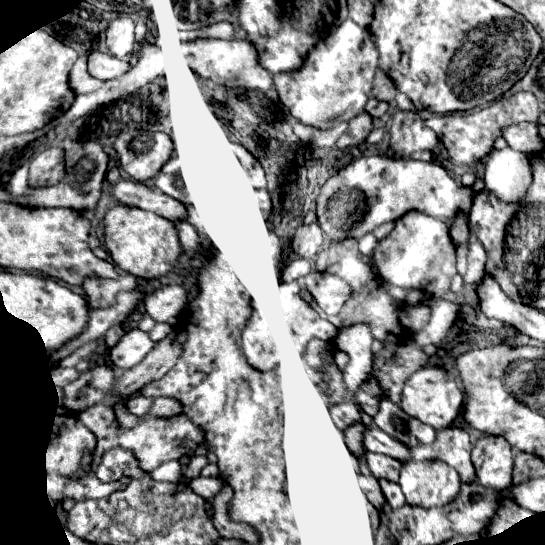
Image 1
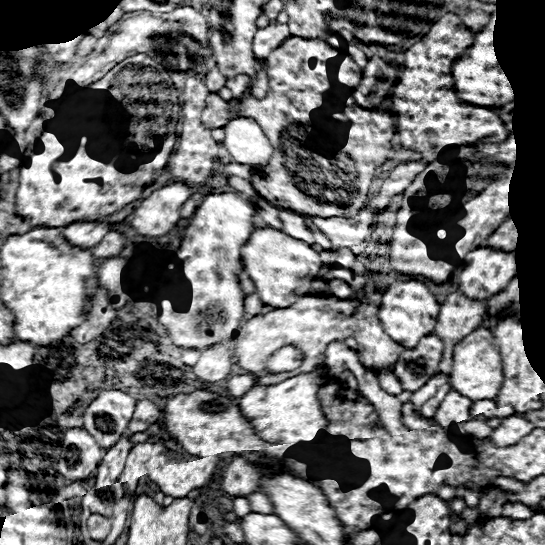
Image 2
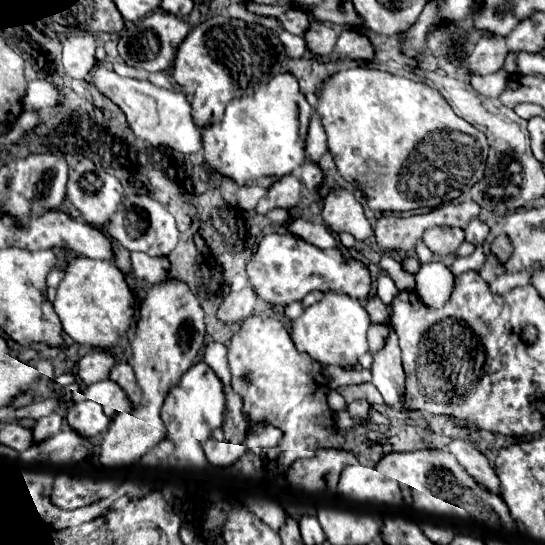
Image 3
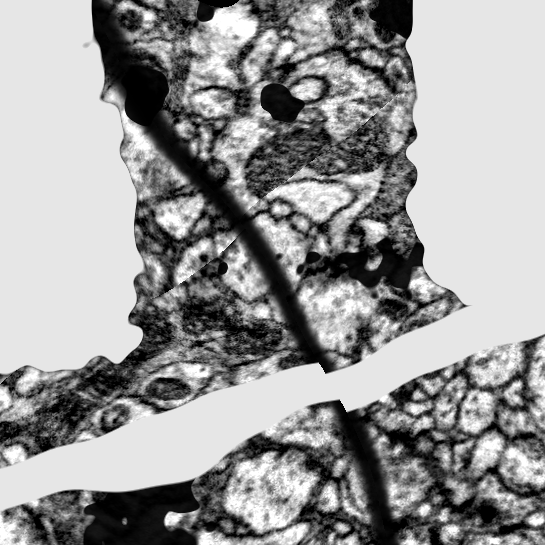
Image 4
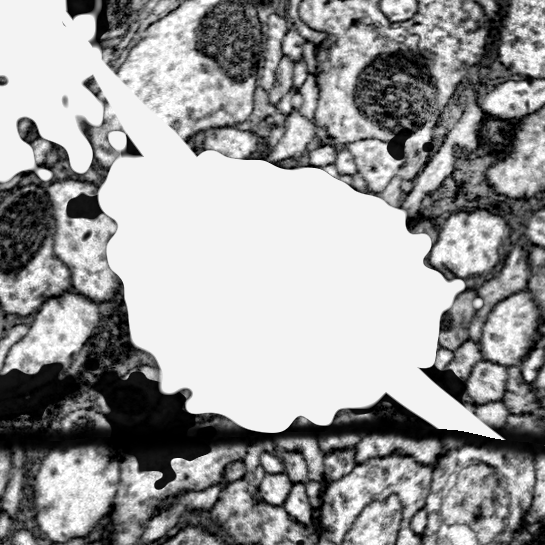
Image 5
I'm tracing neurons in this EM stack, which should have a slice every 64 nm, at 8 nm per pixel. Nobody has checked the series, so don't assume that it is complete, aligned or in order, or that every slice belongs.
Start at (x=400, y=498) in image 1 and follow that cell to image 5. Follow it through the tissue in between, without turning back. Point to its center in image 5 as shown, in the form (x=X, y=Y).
(x=531, y=368)

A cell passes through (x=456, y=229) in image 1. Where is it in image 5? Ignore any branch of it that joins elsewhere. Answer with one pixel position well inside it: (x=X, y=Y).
(x=326, y=155)

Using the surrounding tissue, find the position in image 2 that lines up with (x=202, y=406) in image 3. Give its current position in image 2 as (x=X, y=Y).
(x=288, y=405)

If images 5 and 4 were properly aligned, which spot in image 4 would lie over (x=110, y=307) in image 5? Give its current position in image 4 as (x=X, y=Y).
(x=142, y=314)

